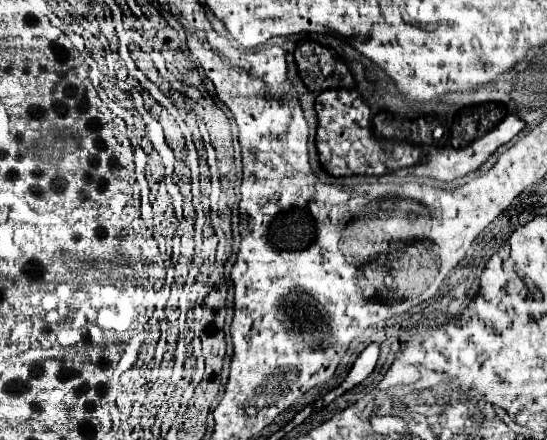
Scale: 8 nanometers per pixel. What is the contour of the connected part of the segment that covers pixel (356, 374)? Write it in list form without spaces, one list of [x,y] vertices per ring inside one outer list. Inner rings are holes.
[[[372,343],[372,345],[368,345],[360,355],[358,355],[358,359],[356,359],[356,363],[354,363],[354,367],[350,369],[350,373],[348,373],[348,377],[344,379],[344,383],[340,385],[340,387],[336,387],[334,391],[330,391],[330,393],[326,393],[322,399],[324,399],[324,405],[328,405],[328,403],[332,403],[338,395],[342,395],[342,393],[346,393],[348,389],[352,389],[352,387],[356,387],[356,385],[360,385],[372,371],[374,371],[374,367],[376,367],[376,361],[378,361],[378,353],[380,353],[380,347],[376,345],[376,343]]]

